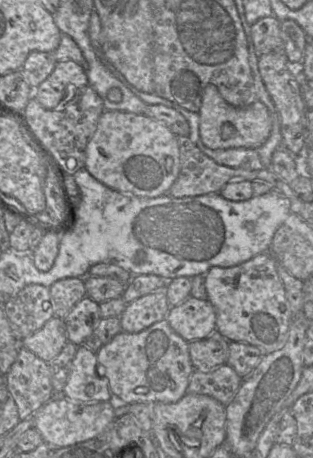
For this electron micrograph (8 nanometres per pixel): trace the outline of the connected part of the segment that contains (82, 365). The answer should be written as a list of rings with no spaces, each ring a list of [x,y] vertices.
[[[84,345],[77,348],[62,396],[81,402],[112,402],[108,379],[93,352]]]

